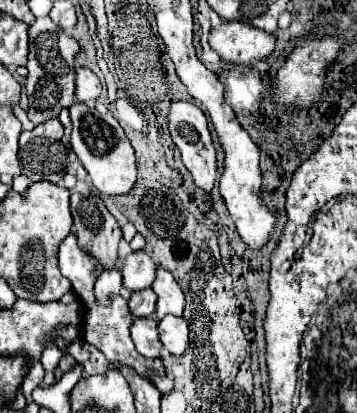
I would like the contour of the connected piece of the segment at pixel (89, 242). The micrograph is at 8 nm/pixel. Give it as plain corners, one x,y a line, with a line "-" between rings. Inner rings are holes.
72,194
70,196
70,212
74,218
74,232
78,238
78,246
98,260
100,272
112,270
118,262
118,244
122,240
122,230
116,222
116,218
108,212
100,196
94,194

